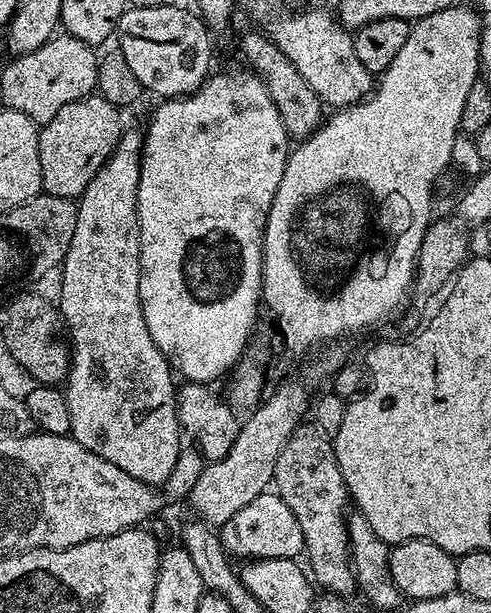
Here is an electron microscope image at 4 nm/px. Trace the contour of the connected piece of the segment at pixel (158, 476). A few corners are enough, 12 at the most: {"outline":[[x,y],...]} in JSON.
{"outline":[[141,132],[77,198],[70,433],[165,486],[176,377],[140,307]]}

